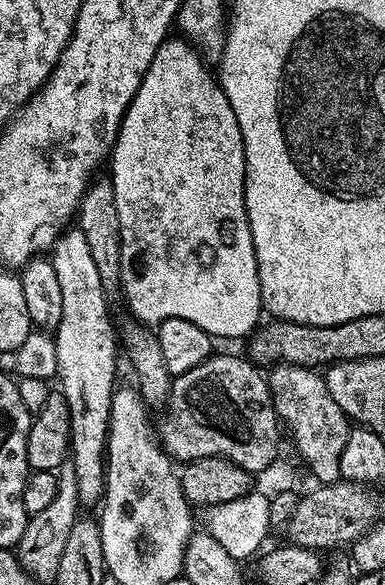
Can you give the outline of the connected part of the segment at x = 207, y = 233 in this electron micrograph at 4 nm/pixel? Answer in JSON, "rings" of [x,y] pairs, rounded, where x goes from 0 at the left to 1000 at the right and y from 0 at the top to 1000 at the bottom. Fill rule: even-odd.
{"rings":[[[434,63],[416,77],[416,84],[405,84],[405,97],[395,97],[395,111],[384,111],[364,138],[364,152],[353,152],[353,166],[343,166],[317,202],[317,212],[291,238],[291,270],[283,274],[288,279],[281,303],[296,311],[301,364],[312,369],[312,474],[306,475],[312,504],[327,509],[327,525],[348,537],[340,540],[371,556],[408,556],[423,552],[429,545],[475,545],[522,552],[525,561],[551,576],[590,573],[597,579],[618,579],[626,573],[647,574],[673,557],[686,538],[670,448],[639,362],[639,270],[634,241],[623,227],[623,207],[613,207],[613,193],[603,193],[603,179],[592,179],[592,166],[582,159],[574,140],[561,138],[551,121],[532,115],[538,109],[527,96],[517,94],[481,65],[460,65]]]}

